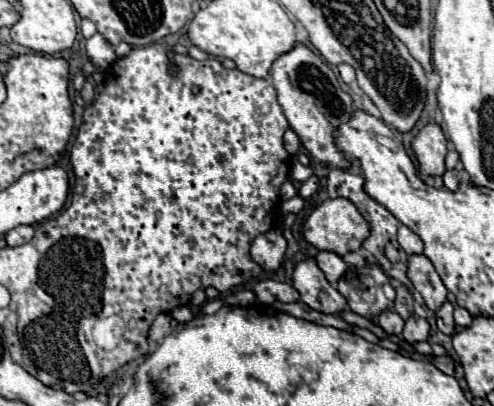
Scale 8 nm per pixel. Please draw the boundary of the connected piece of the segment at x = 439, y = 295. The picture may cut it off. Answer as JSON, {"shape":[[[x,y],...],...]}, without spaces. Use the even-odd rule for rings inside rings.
{"shape":[[[425,255],[409,257],[409,279],[431,311],[437,311],[447,301],[447,287],[441,283],[441,277]]]}

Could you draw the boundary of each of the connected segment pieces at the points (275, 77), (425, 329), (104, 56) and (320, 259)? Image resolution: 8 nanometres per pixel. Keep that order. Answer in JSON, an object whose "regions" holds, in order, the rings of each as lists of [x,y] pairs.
{"regions":[[[[295,43],[295,47],[287,53],[281,53],[269,71],[271,83],[277,91],[277,101],[283,107],[283,113],[289,121],[289,127],[297,133],[303,147],[313,155],[313,161],[329,163],[333,167],[347,167],[345,155],[333,147],[333,127],[337,123],[345,123],[349,119],[349,111],[353,111],[351,95],[345,93],[335,77],[335,73],[329,69],[329,65],[323,63],[319,55],[315,55],[309,47],[303,43]]],[[[411,315],[405,321],[403,339],[409,343],[415,343],[415,341],[427,341],[427,337],[429,337],[429,323],[417,315]]],[[[95,33],[93,37],[89,37],[85,43],[85,49],[87,49],[87,57],[91,59],[91,63],[101,67],[103,71],[107,71],[117,59],[113,45],[107,43],[107,39],[101,33]]],[[[319,251],[317,257],[315,257],[315,261],[317,261],[317,265],[321,267],[321,271],[325,273],[327,281],[329,281],[333,287],[335,287],[335,283],[341,279],[341,275],[347,271],[347,263],[345,263],[339,255],[335,255],[335,253],[331,253],[331,251]]]]}

